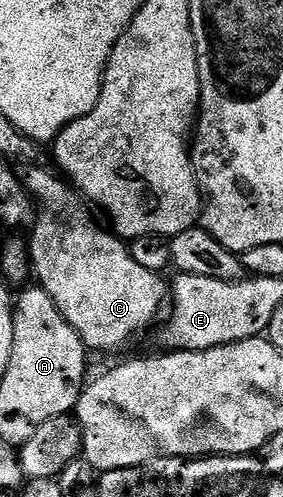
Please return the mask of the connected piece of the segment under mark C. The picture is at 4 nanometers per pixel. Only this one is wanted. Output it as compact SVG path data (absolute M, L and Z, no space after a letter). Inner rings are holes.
M32 167L22 180L32 196L33 202L39 206L36 223L30 230L30 256L32 273L41 289L54 299L54 307L62 311L66 323L78 331L84 348L89 351L97 349L100 353L112 353L123 347L127 341L144 333L156 321L160 308L165 308L170 297L170 289L164 285L164 277L159 273L146 271L146 267L132 257L131 248L115 232L103 229L96 222L93 206L59 172L50 173L46 169Z

